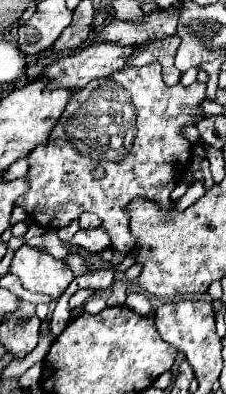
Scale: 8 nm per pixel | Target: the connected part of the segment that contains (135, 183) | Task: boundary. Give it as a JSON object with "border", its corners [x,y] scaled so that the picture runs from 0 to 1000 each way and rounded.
{"border":[[[664,160],[646,170],[566,170],[566,175],[540,175],[540,180],[513,180],[478,195],[451,195],[434,206],[407,206],[389,211],[389,221],[336,231],[336,241],[319,246],[319,256],[301,261],[292,282],[274,287],[265,307],[248,312],[248,322],[230,327],[221,338],[221,353],[204,368],[168,368],[133,393],[124,393],[124,485],[106,495],[88,495],[88,505],[71,505],[71,520],[80,525],[106,525],[133,546],[133,556],[177,571],[177,576],[204,576],[204,581],[265,581],[265,576],[292,576],[310,571],[319,561],[345,561],[363,541],[425,541],[442,556],[451,556],[451,576],[487,591],[496,602],[496,627],[522,637],[522,642],[549,642],[566,647],[566,637],[593,632],[602,612],[575,591],[575,556],[566,556],[566,541],[558,541],[558,525],[584,505],[602,500],[628,500],[628,505],[655,505],[655,510],[681,510],[699,515],[699,525],[761,525],[761,510],[752,510],[752,490],[770,485],[779,464],[805,459],[814,449],[814,424],[832,414],[832,404],[850,404],[850,363],[814,348],[805,327],[823,317],[867,317],[885,302],[903,302],[894,292],[894,277],[885,277],[885,261],[903,256],[912,246],[912,216],[894,211],[850,211],[841,221],[814,221],[814,216],[770,216],[770,221],[735,221],[735,211],[717,206],[717,170],[708,160]]]}

